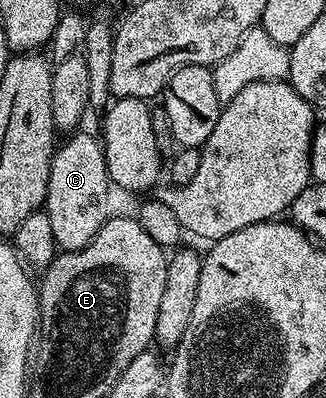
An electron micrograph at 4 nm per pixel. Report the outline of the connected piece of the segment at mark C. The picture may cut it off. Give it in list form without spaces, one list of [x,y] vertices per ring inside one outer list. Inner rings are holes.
[[[83,131],[68,135],[68,139],[56,147],[50,162],[49,185],[46,187],[46,202],[43,207],[53,225],[55,247],[65,252],[76,252],[89,246],[110,213],[111,183],[107,179],[102,143]]]

